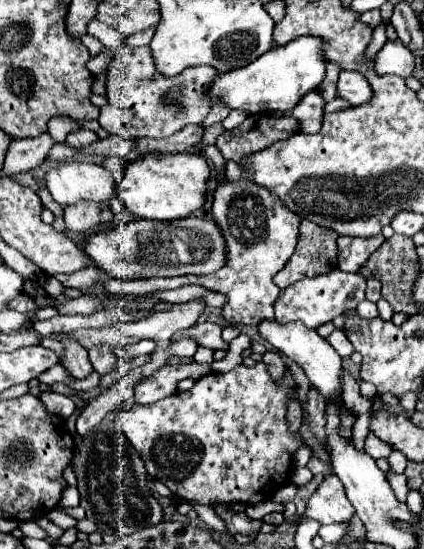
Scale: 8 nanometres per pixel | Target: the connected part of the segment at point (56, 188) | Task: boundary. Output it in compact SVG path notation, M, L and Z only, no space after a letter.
M61 162L61 166L57 164L45 174L45 182L53 200L61 206L69 206L79 200L109 204L115 192L113 176L93 162Z

